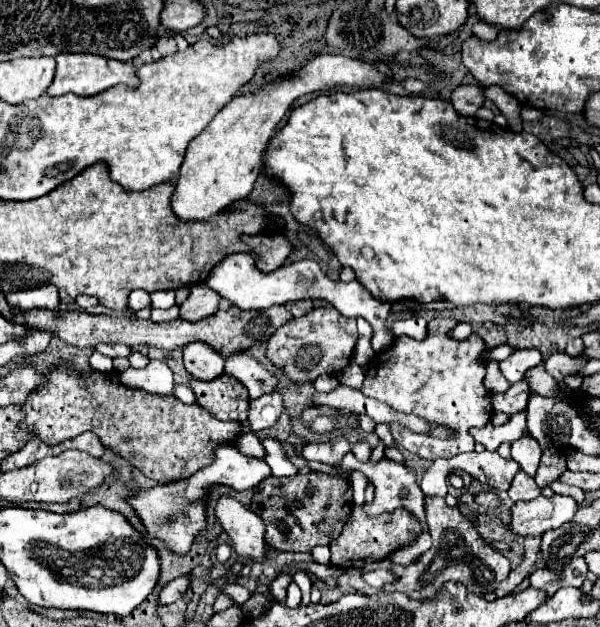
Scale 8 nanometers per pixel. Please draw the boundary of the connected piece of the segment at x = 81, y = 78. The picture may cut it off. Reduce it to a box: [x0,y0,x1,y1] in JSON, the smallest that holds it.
[47,54,139,96]

